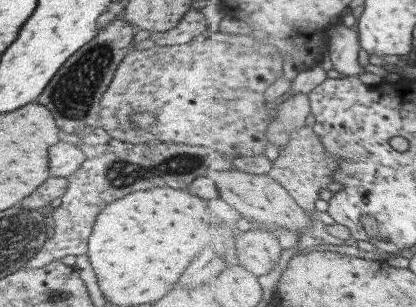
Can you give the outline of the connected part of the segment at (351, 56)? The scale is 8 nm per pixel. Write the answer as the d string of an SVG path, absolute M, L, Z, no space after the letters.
M343 24L337 25L337 33L329 39L330 60L334 70L345 76L358 75L362 66L359 65L360 34Z

